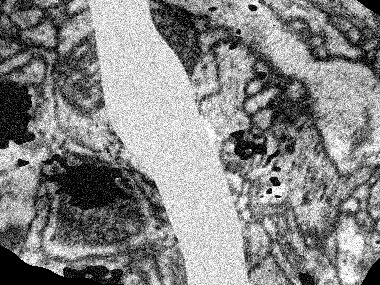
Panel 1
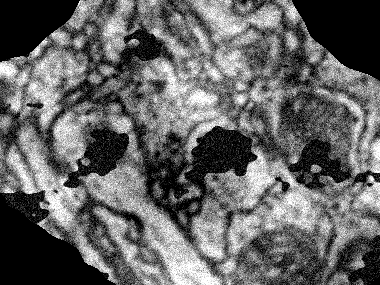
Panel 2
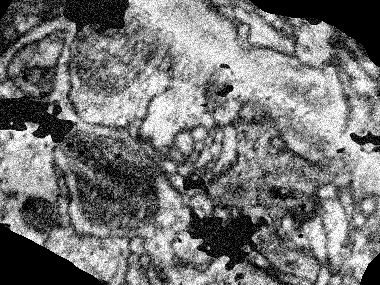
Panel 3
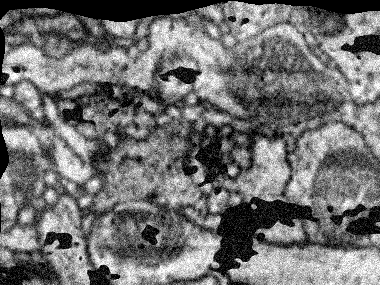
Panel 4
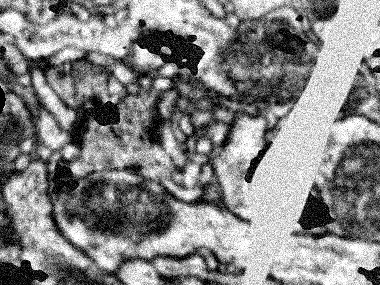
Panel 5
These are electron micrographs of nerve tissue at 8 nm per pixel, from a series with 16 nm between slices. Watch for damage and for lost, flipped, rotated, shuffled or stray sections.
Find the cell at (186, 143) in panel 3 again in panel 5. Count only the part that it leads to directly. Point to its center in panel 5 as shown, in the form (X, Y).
(219, 131)

